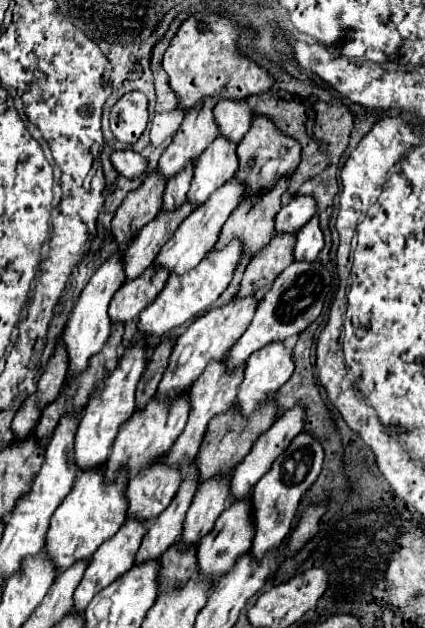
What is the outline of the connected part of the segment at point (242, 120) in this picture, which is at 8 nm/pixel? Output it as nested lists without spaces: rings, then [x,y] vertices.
[[[245,101],[217,103],[217,107],[213,109],[213,115],[219,127],[219,133],[231,143],[239,143],[249,131],[251,111],[249,107],[245,107]]]

